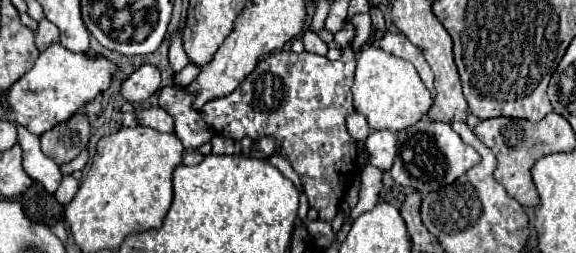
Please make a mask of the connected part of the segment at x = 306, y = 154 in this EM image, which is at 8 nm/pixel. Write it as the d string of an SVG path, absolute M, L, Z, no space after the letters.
M350 47L342 49L338 61L328 61L326 57L316 57L306 51L280 51L262 59L240 89L204 105L202 117L214 133L236 141L242 137L254 141L264 135L276 137L280 155L286 157L300 175L310 205L318 209L320 219L332 221L344 191L358 171L358 143L348 135L344 125L346 115L354 111L354 67L356 59Z

